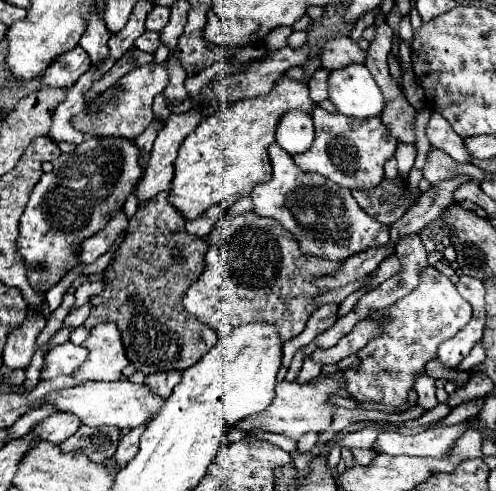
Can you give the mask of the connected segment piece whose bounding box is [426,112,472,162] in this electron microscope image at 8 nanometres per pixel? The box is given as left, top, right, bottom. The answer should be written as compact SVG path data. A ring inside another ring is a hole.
M432 112L428 128L426 128L426 136L428 136L432 148L444 150L456 162L472 162L472 154L468 154L468 148L464 146L464 138L460 138L452 130L452 126L446 122L446 118L442 118L440 114Z

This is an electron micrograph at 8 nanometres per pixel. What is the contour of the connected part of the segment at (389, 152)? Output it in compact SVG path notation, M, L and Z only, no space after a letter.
M320 106L314 108L312 118L314 118L314 128L316 128L314 144L308 152L294 156L294 162L298 164L300 170L322 174L324 178L328 178L334 184L344 186L348 190L356 190L356 188L368 190L368 188L378 186L384 180L384 164L386 164L386 160L390 160L394 156L398 144L396 144L396 138L392 138L392 134L388 134L388 128L380 122L380 118L348 118L338 112L326 112Z

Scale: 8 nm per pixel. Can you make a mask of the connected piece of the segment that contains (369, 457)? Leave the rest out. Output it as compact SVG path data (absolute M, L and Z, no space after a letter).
M361 449L352 450L352 454L354 454L354 460L356 460L356 464L360 464L360 466L369 465L374 458L377 456L377 453L373 449Z

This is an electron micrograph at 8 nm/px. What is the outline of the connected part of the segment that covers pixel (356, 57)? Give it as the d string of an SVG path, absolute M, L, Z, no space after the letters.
M336 36L328 40L320 52L322 52L322 66L326 70L338 70L348 64L362 64L366 58L366 52L346 36Z

